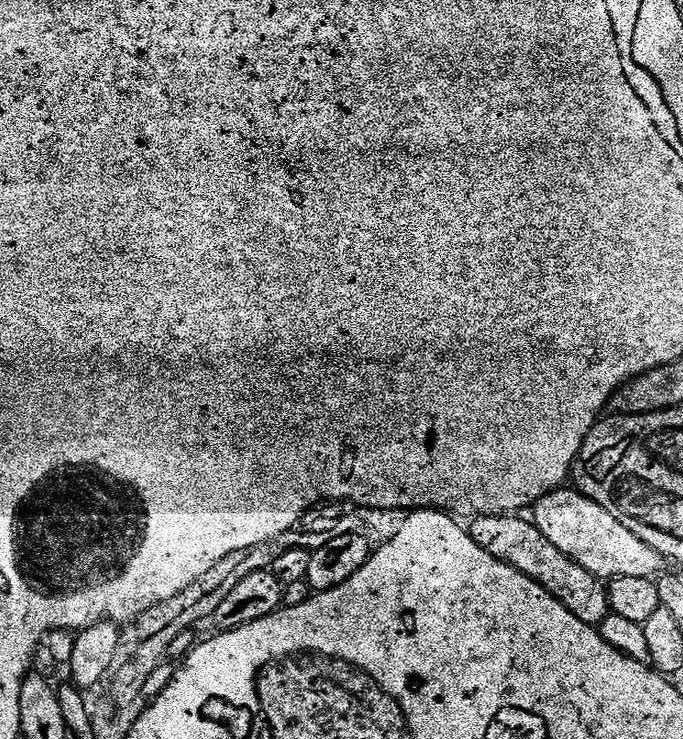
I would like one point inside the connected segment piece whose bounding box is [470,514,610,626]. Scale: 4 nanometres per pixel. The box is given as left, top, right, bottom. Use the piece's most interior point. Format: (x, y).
(519, 543)

